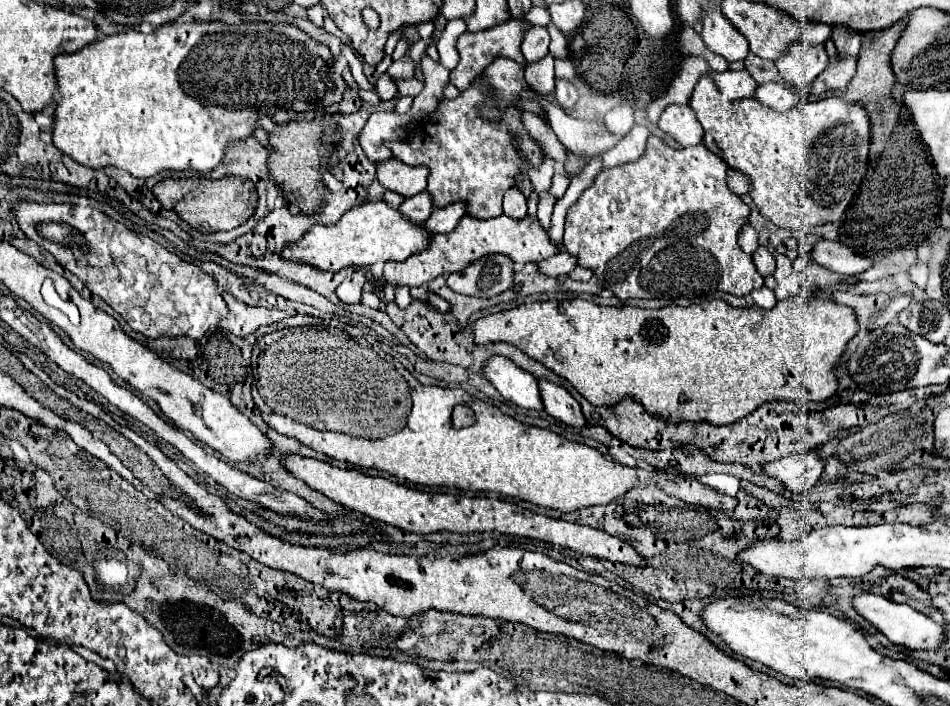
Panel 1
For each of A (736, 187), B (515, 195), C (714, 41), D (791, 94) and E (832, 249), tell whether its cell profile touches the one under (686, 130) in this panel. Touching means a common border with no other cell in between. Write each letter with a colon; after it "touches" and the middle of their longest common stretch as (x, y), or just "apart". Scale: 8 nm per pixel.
A: apart
B: apart
C: apart
D: apart
E: apart

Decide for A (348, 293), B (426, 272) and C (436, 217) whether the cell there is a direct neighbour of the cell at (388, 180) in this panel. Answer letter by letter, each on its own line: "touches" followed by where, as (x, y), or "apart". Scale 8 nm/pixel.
A: apart
B: apart
C: apart

